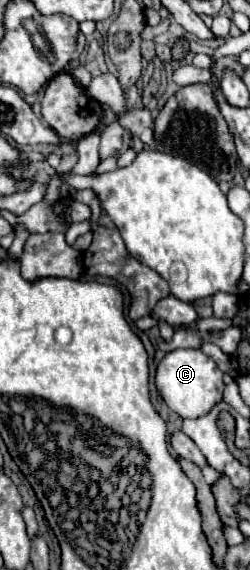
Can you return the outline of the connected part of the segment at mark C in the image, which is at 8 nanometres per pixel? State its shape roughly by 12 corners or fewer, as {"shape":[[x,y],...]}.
{"shape":[[199,349],[169,351],[155,385],[197,419],[223,395],[223,371]]}

